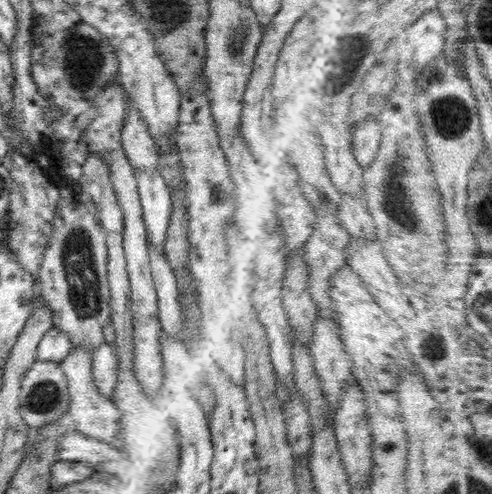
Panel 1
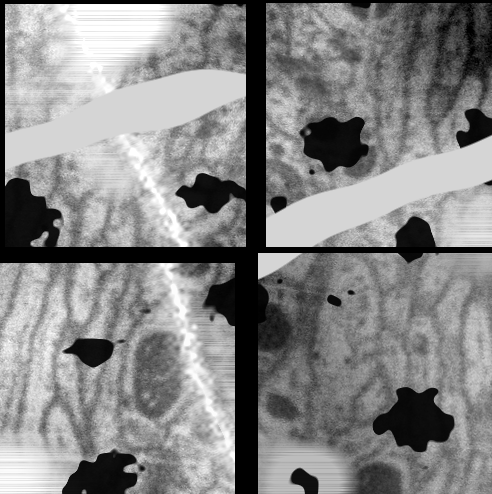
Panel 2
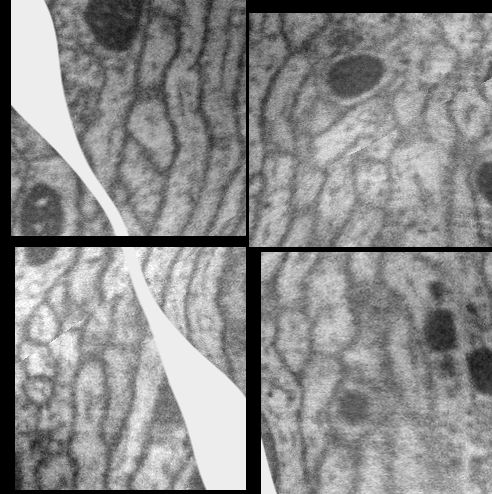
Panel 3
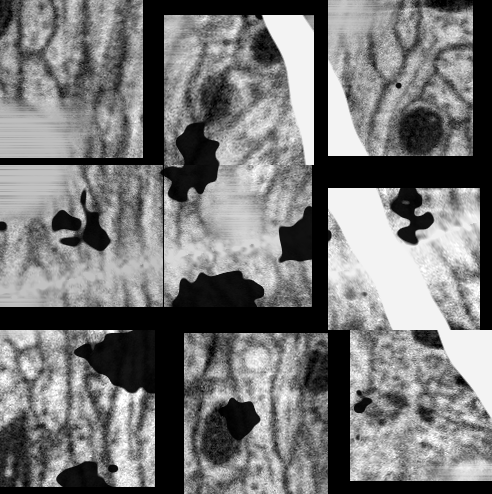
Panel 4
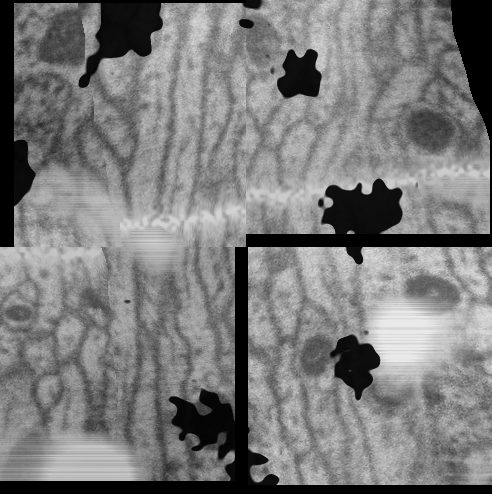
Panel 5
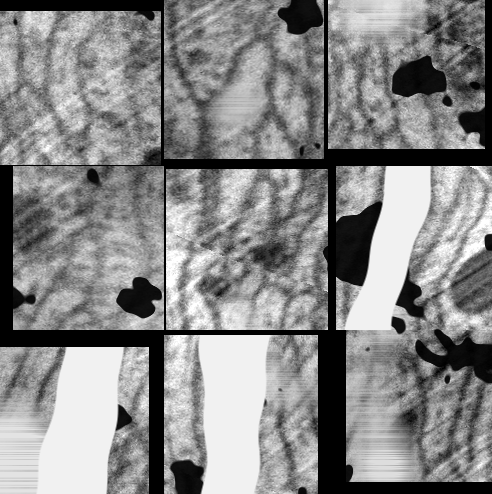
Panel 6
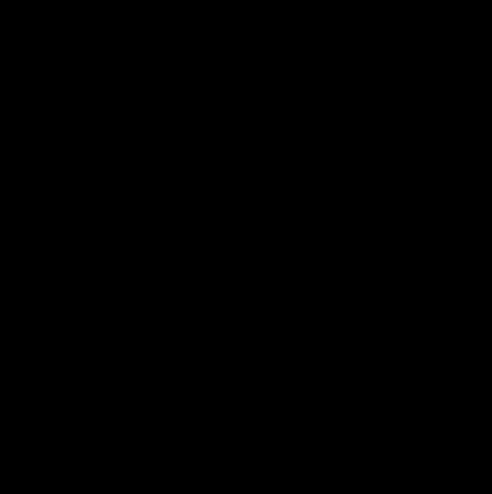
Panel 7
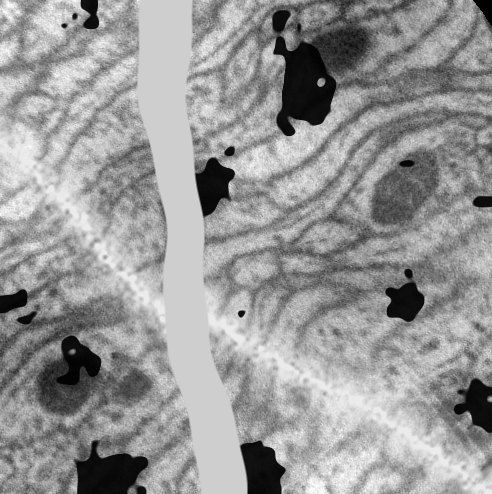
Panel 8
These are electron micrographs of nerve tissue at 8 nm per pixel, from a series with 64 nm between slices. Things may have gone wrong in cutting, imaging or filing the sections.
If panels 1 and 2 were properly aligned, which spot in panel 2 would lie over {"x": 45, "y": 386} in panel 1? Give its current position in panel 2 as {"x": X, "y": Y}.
{"x": 186, "y": 270}

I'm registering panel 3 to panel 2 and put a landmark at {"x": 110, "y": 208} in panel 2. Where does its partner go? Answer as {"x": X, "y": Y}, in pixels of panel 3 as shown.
{"x": 138, "y": 364}

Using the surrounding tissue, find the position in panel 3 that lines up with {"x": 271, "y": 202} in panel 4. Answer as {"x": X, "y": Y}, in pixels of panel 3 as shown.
{"x": 385, "y": 225}

